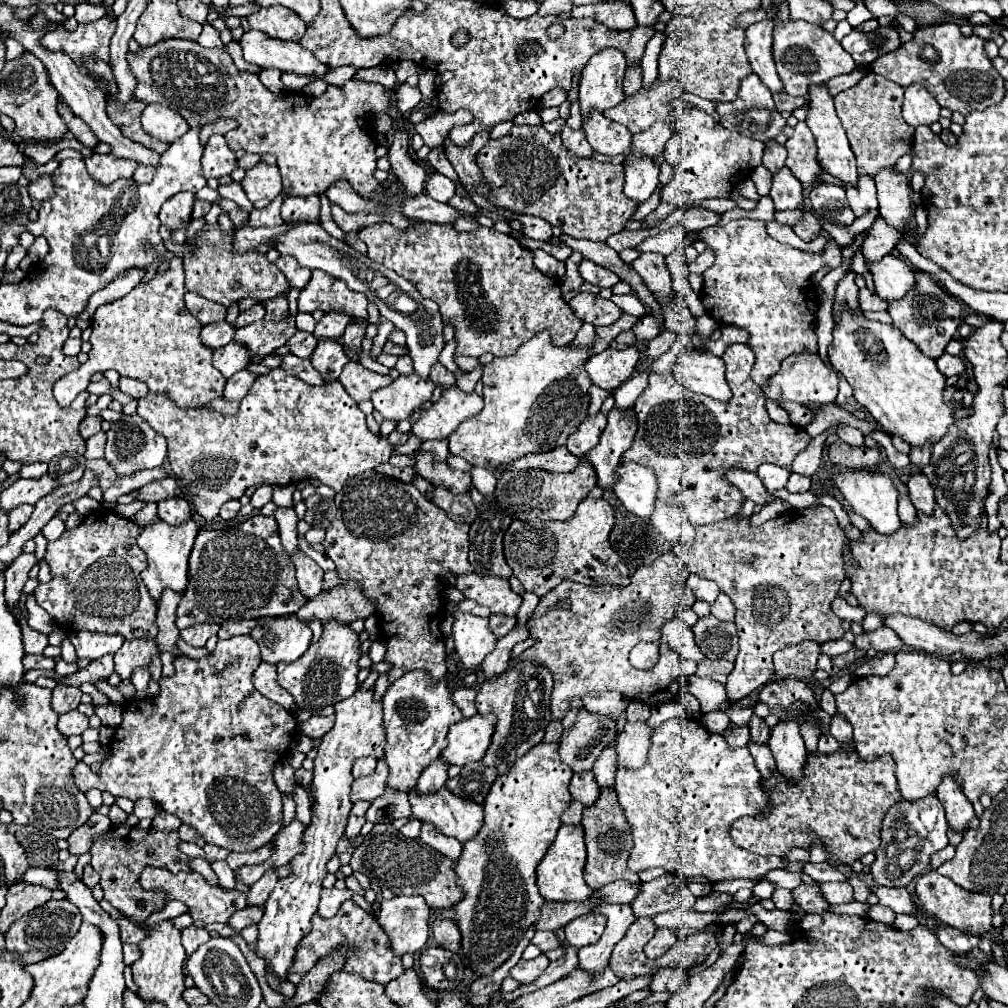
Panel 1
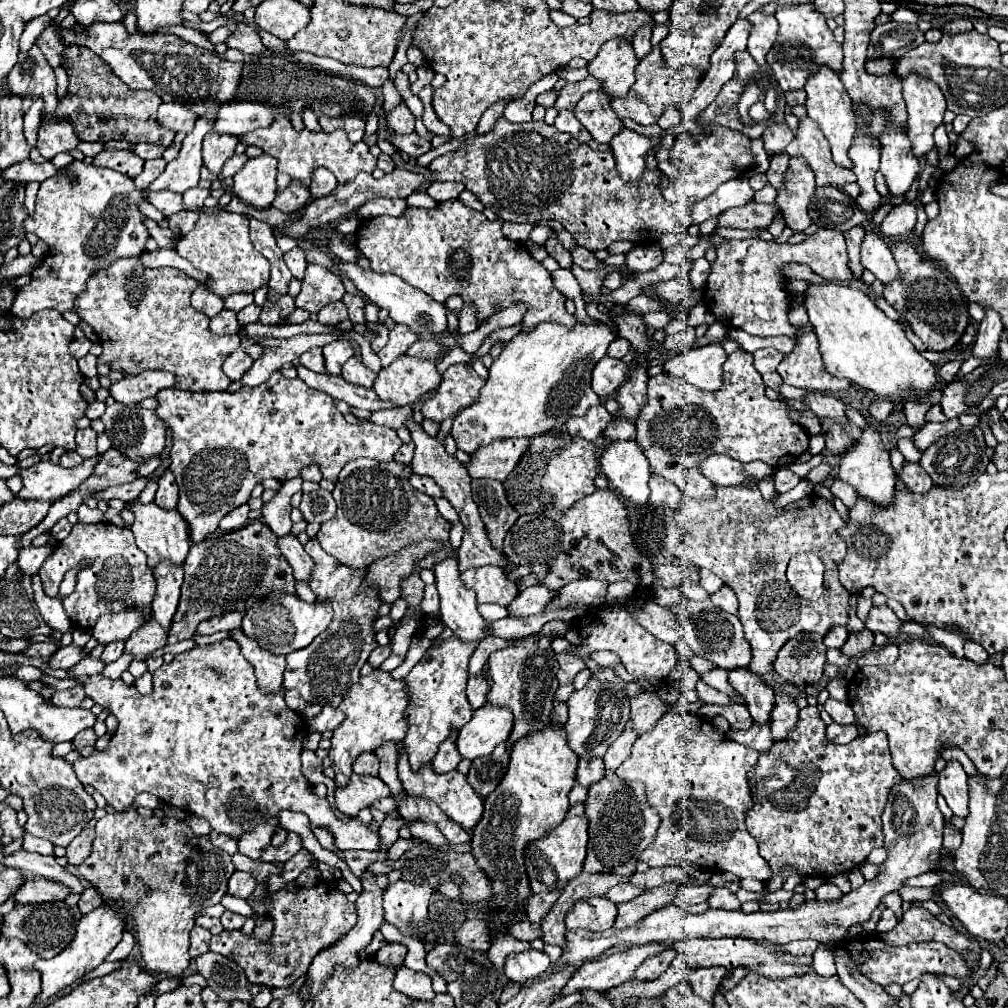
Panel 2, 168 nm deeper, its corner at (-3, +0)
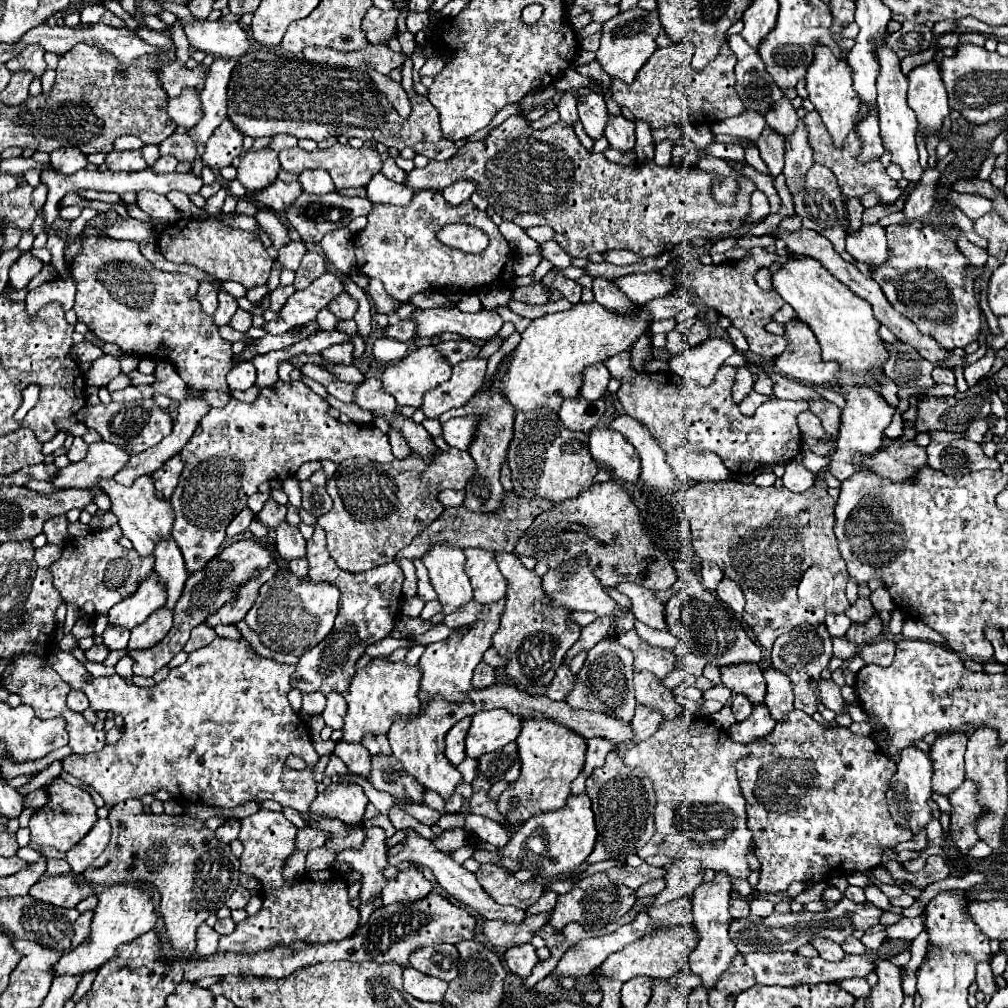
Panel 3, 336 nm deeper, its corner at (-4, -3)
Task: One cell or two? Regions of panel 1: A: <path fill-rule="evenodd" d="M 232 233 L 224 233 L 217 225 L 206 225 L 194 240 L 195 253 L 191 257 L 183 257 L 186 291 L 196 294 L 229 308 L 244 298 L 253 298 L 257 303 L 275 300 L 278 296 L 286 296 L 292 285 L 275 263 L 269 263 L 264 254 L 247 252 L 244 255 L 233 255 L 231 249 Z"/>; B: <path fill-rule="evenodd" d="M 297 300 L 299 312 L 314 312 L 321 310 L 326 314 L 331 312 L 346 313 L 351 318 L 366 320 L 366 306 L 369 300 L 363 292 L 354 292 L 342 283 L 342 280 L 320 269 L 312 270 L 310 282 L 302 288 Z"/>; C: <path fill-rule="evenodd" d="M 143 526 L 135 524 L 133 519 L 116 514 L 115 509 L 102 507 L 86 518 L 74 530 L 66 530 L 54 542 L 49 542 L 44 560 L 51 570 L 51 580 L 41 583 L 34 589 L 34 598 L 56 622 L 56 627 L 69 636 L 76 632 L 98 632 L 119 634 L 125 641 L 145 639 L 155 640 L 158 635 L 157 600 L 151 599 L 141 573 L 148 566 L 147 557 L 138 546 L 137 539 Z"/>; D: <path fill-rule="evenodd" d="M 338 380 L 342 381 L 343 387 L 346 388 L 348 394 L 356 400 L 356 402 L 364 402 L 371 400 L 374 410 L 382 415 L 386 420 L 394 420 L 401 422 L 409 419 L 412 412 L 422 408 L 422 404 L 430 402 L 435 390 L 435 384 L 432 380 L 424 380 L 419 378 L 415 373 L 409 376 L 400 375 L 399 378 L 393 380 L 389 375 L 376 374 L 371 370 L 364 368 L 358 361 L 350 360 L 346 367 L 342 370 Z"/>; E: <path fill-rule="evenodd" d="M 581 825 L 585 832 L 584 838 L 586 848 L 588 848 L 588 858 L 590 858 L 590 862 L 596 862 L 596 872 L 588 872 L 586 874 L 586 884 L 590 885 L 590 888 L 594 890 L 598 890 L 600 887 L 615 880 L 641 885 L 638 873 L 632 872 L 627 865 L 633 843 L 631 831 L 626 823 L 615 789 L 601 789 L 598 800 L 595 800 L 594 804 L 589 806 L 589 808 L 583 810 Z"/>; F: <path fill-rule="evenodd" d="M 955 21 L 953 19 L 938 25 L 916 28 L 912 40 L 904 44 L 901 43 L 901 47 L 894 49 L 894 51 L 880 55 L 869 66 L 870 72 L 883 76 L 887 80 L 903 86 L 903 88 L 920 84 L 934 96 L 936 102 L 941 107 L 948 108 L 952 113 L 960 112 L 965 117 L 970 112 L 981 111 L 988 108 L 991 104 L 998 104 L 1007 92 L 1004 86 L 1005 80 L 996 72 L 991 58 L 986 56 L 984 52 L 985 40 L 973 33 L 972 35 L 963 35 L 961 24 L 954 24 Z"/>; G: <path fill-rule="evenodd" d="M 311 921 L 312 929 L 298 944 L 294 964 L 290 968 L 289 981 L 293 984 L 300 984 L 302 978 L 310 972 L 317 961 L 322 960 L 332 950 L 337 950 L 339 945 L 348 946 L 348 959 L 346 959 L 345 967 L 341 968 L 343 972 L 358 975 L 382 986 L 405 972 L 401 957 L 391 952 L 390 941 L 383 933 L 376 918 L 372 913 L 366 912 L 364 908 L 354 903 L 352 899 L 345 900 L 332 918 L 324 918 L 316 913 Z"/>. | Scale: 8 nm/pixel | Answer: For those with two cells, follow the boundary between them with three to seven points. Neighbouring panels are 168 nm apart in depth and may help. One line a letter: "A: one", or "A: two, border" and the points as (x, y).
A: one
B: one
C: one
D: two, border (393, 380), (388, 386), (378, 389), (370, 397), (371, 399)
E: one
F: one
G: one

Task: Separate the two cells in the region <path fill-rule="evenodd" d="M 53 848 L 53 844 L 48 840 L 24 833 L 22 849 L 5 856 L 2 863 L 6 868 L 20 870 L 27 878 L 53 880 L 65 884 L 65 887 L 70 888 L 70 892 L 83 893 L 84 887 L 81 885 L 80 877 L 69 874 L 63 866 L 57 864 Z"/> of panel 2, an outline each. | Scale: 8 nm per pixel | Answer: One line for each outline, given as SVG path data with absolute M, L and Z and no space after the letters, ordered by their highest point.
M24 833L22 849L42 855L53 855L53 848L53 844L50 844L48 840L36 838L29 833Z
M21 849L5 856L2 863L6 868L20 870L27 878L40 877L53 880L65 884L65 887L70 888L70 892L83 893L84 887L81 885L80 877L69 874L55 859L54 855L42 855Z

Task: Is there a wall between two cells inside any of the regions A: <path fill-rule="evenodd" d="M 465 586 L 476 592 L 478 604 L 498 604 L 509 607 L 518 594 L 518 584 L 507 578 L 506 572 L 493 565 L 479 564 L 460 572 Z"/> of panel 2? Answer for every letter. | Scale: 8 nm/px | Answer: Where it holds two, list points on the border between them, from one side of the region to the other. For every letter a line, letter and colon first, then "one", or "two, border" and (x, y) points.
A: one

